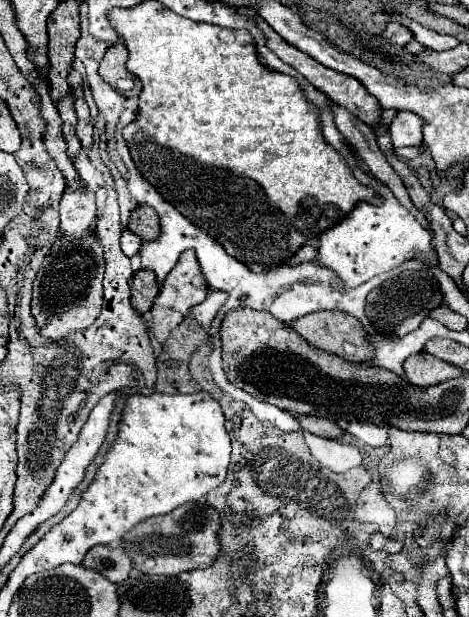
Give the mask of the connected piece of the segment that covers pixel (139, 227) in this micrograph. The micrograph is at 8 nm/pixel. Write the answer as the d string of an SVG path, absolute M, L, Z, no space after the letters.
M138 205L130 215L128 229L132 233L136 233L142 241L150 241L150 239L156 239L156 235L158 235L158 223L160 223L160 219L152 207Z

